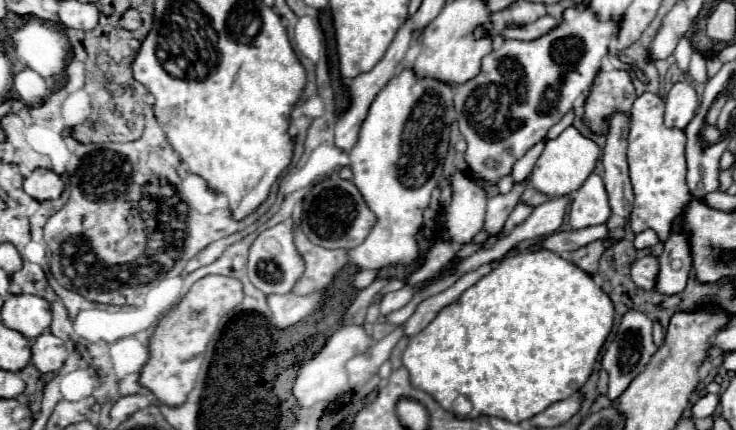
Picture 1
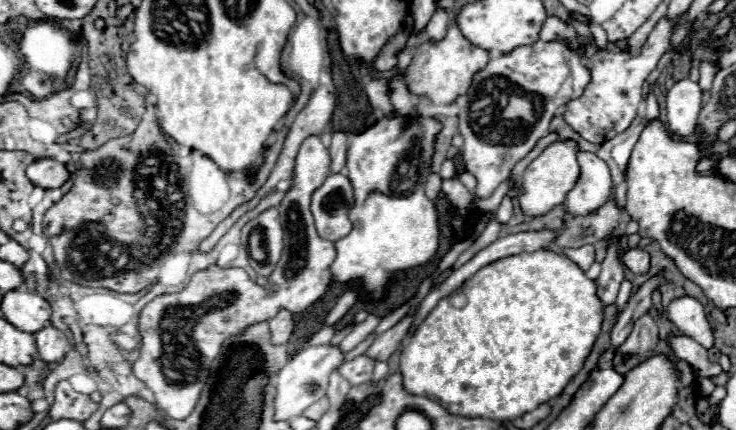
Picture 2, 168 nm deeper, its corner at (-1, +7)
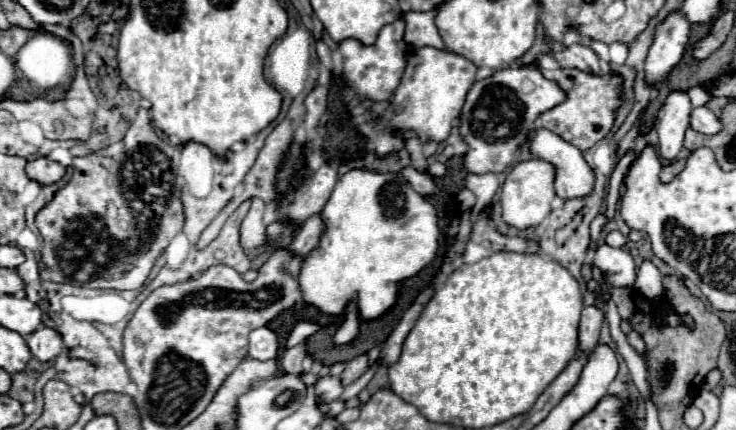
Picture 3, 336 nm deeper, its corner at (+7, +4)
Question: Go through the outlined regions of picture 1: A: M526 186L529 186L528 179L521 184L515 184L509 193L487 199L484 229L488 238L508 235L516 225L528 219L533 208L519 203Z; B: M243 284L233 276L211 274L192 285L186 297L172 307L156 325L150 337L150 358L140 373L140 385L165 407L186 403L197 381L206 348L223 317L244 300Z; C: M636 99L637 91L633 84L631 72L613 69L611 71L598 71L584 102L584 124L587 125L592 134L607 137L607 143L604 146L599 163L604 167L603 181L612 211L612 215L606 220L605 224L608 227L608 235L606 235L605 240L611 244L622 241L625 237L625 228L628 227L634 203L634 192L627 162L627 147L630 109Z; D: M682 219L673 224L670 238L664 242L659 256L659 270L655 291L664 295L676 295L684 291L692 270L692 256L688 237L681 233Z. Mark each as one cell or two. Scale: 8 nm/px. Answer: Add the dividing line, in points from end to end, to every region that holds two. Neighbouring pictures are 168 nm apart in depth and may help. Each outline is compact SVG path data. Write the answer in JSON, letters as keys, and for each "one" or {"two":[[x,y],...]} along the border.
{"A":{"two":[[518,201],[505,220],[502,234]]},"B":"one","C":{"two":[[628,116],[618,112],[610,120],[609,129],[604,134]]},"D":"one"}

